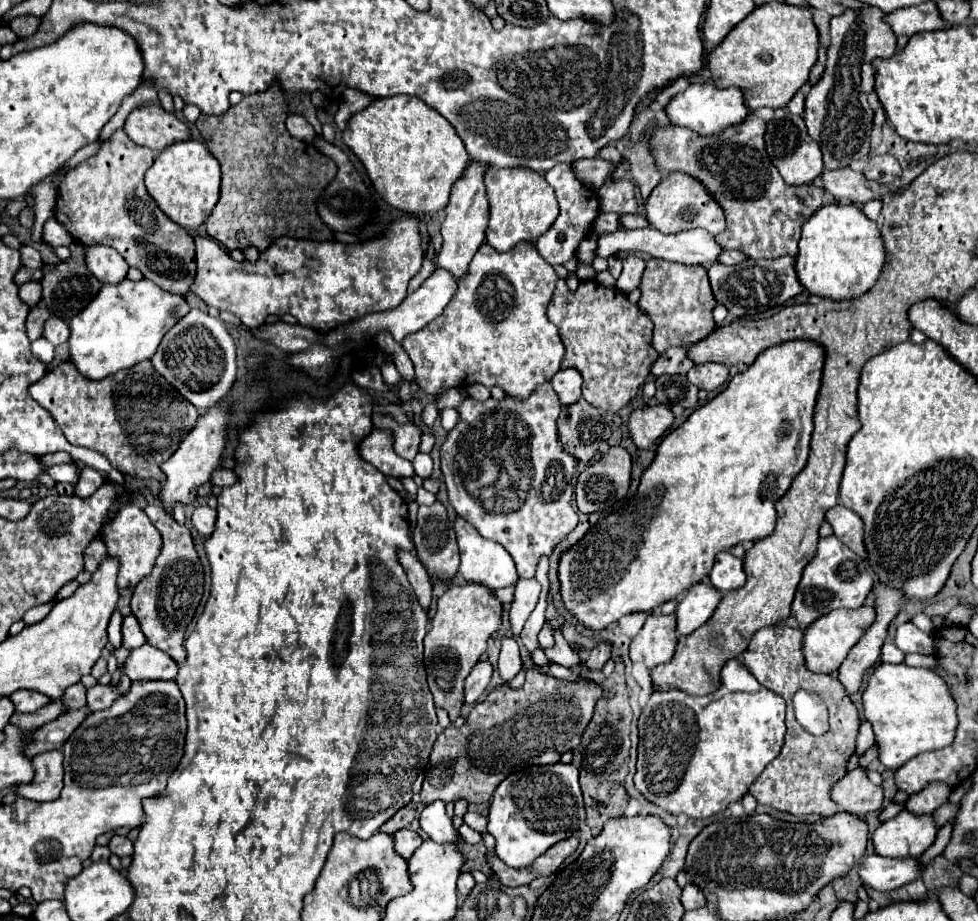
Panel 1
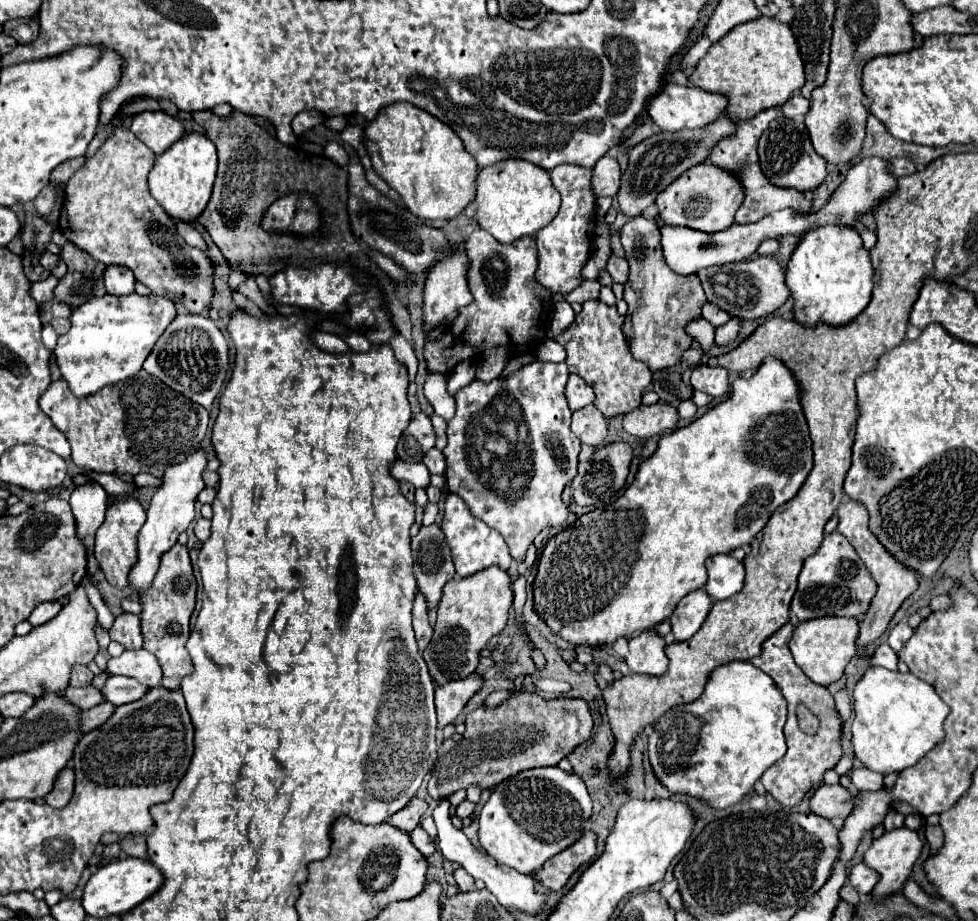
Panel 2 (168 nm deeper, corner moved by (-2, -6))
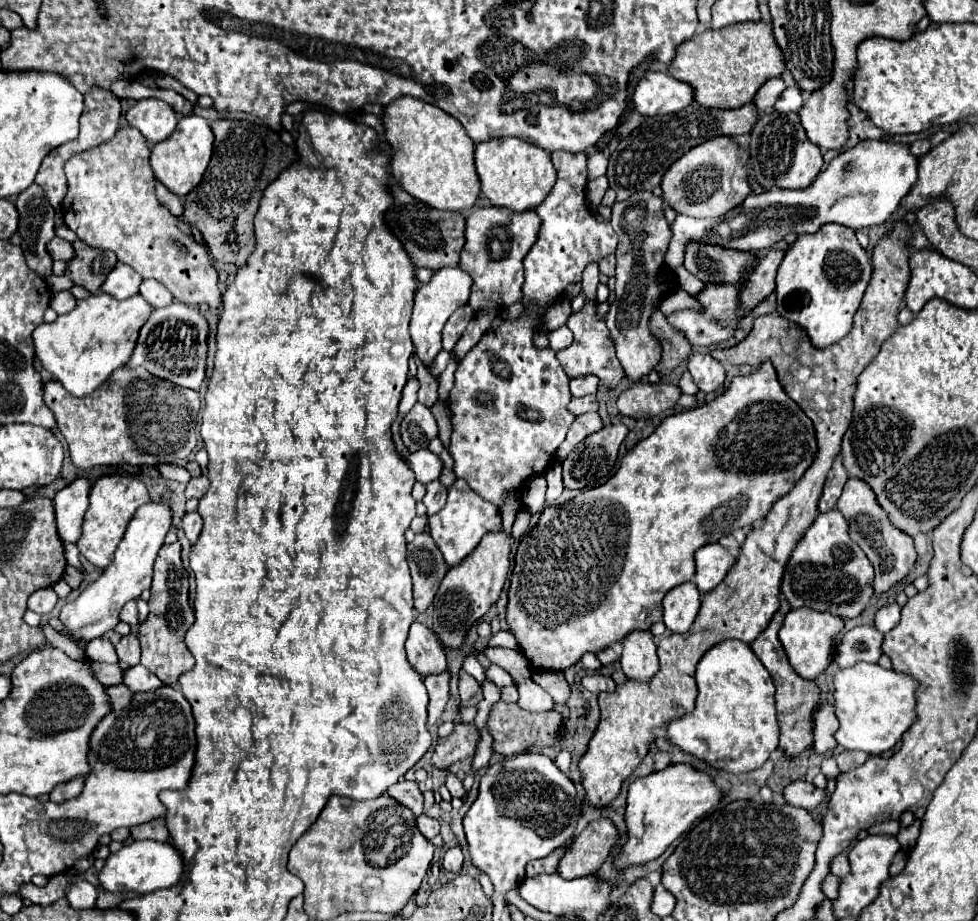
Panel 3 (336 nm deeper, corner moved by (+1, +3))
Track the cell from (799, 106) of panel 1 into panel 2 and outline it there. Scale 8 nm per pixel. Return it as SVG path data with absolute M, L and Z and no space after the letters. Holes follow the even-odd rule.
M794 92L794 96L790 96L786 104L782 104L782 114L790 116L792 120L802 120L808 108L810 108L810 102L800 92Z

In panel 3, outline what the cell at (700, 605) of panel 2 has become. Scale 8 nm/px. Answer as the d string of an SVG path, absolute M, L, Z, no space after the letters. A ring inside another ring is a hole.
M693 581L677 585L663 599L663 621L671 633L687 633L701 607L701 593Z

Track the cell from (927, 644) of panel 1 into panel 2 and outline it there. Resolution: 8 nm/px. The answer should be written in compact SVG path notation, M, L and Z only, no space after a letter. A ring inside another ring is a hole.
M900 622L900 624L896 624L896 626L892 628L892 632L890 632L890 636L888 636L888 646L898 652L898 650L906 644L906 640L908 640L910 636L912 636L912 628L910 628L906 622Z

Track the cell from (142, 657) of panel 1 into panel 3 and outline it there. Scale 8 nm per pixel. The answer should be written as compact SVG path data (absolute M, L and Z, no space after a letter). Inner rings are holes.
M129 633L125 637L121 637L121 641L115 645L117 649L117 655L119 655L119 661L133 667L139 663L141 659L141 647L139 647L139 639L135 633Z

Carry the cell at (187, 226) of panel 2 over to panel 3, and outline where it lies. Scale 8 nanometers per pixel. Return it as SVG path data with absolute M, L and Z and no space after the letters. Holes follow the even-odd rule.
M157 183L157 199L175 215L175 217L183 217L183 203L177 195L173 195L171 191L167 191L161 183Z

